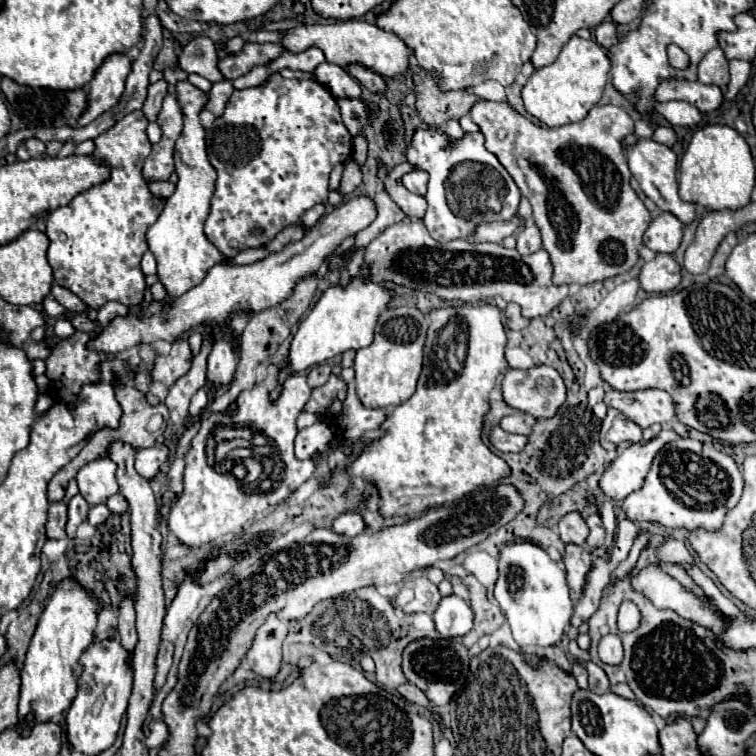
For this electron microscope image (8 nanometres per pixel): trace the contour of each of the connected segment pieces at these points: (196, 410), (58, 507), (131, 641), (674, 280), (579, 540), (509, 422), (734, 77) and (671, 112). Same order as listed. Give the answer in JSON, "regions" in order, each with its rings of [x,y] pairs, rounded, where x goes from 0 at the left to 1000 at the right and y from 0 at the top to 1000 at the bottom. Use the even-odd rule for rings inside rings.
{"regions":[[[[261,516],[258,521],[255,521],[255,526],[253,526],[253,540],[250,540],[250,548],[258,553],[258,550],[263,550],[266,548],[266,542],[271,540],[271,534],[274,534],[274,521],[269,519],[269,516]]],[[[70,664],[65,669],[62,712],[89,712],[86,693],[89,693],[89,667],[86,664]]],[[[163,791],[157,799],[157,847],[160,852],[165,852],[165,857],[171,857],[171,862],[176,862],[179,849],[181,849],[181,836],[179,836],[179,804],[173,791]]],[[[872,333],[861,347],[856,347],[845,362],[848,381],[861,389],[888,386],[901,373],[901,352],[890,341],[890,336]]],[[[753,677],[739,688],[739,709],[747,720],[774,720],[779,698],[766,677]]],[[[689,548],[668,550],[668,553],[663,556],[663,566],[665,566],[668,571],[681,571],[681,574],[694,574],[694,577],[702,571],[702,566],[697,566],[697,563],[694,563],[694,558],[692,558],[692,550],[689,550]]],[[[967,79],[964,93],[967,93],[967,108],[958,123],[958,134],[968,134],[975,127],[975,122],[988,111],[991,98],[993,98],[993,87],[985,79]]],[[[898,132],[880,136],[866,135],[864,143],[890,167],[919,167],[930,156],[927,148],[911,135],[898,135]]]]}

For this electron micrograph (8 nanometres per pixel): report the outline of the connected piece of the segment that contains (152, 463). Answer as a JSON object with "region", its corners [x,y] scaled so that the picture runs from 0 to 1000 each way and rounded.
{"region":[[[208,585],[208,587],[200,590],[200,593],[184,595],[184,598],[181,598],[181,606],[179,606],[179,619],[181,619],[181,624],[184,624],[189,632],[200,635],[200,632],[210,624],[213,614],[221,608],[221,601],[224,601],[224,595],[221,595],[221,590],[218,590],[216,585]]]}

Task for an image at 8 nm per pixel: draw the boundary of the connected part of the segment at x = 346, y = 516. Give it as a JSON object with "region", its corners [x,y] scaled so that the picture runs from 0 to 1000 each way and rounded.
{"region":[[[475,664],[470,675],[454,677],[448,685],[443,685],[440,701],[451,704],[456,709],[472,709],[472,704],[480,704],[483,701],[483,690],[480,690],[480,683],[478,683],[480,672],[483,672],[483,664]]]}

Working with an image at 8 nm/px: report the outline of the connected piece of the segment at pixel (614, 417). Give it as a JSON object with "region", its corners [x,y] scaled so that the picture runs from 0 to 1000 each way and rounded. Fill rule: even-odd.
{"region":[[[806,540],[798,556],[795,571],[792,571],[795,590],[803,593],[803,587],[845,585],[845,582],[848,582],[848,566],[837,556],[832,556],[827,548],[821,548],[819,542]]]}

